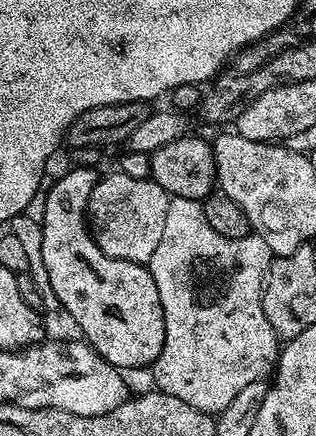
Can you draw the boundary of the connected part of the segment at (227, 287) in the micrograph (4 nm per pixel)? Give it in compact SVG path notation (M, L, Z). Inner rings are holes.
M171 197L166 209L166 225L162 229L162 237L154 249L154 257L150 257L147 263L148 272L154 277L154 285L158 285L158 301L162 301L162 317L166 325L166 337L162 345L162 353L158 353L156 362L150 368L150 374L154 382L155 390L164 391L170 397L178 397L178 401L186 401L186 405L194 405L194 409L207 411L209 413L219 413L246 389L246 385L254 385L265 378L264 374L271 372L277 365L277 356L282 346L281 340L277 339L270 321L266 321L266 313L262 309L262 297L264 296L264 278L268 275L268 266L272 264L274 256L272 250L262 241L262 237L255 233L250 233L246 237L231 239L222 237L222 233L217 233L206 221L204 204L199 199L190 197Z

